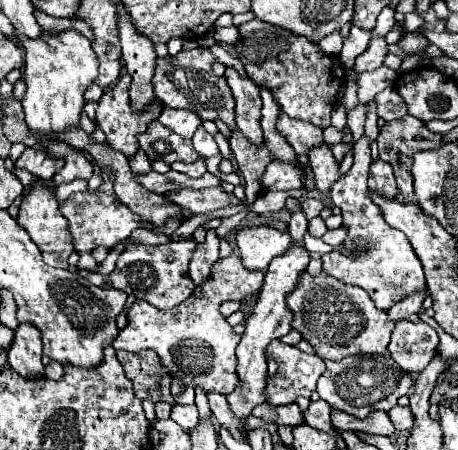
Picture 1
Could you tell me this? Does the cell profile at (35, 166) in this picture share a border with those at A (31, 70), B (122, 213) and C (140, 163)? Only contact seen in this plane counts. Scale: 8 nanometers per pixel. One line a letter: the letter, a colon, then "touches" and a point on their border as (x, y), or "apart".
A: touches (55, 157)
B: apart
C: apart

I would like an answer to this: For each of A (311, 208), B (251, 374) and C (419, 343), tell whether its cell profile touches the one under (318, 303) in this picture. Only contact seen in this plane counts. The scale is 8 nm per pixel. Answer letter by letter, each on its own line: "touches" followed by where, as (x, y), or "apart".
A: apart
B: touches (287, 294)
C: touches (390, 338)

